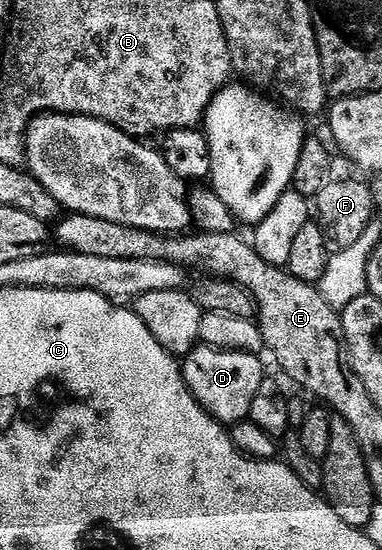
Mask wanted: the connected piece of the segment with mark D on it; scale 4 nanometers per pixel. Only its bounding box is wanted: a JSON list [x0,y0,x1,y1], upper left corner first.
[183,345,267,425]

